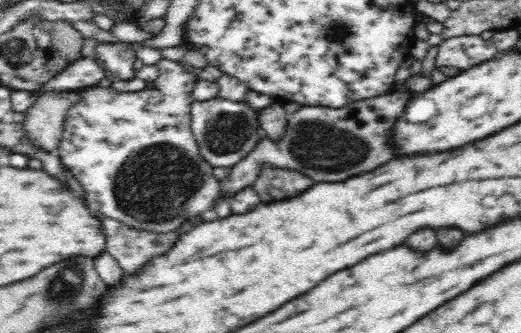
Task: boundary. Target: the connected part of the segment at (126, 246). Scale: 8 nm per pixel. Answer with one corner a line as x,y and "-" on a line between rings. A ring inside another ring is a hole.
95,214
95,218
101,222
105,250
119,262
125,272
135,272
151,256
165,252
177,238
177,234
157,236
149,232
139,232
129,226
123,226
121,222
105,218
103,214

